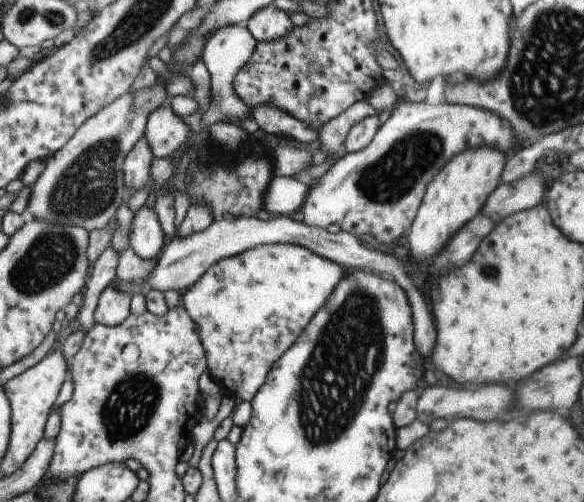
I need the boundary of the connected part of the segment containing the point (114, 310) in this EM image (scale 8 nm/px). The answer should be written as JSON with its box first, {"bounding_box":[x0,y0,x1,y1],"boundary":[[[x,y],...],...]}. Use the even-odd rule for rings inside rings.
{"bounding_box":[94,279,133,326],"boundary":[[[111,279],[109,284],[99,293],[94,311],[94,322],[100,325],[117,326],[120,322],[123,322],[125,318],[130,314],[129,307],[130,301],[133,298],[129,293],[125,291],[118,291],[111,283],[114,280]]]}

